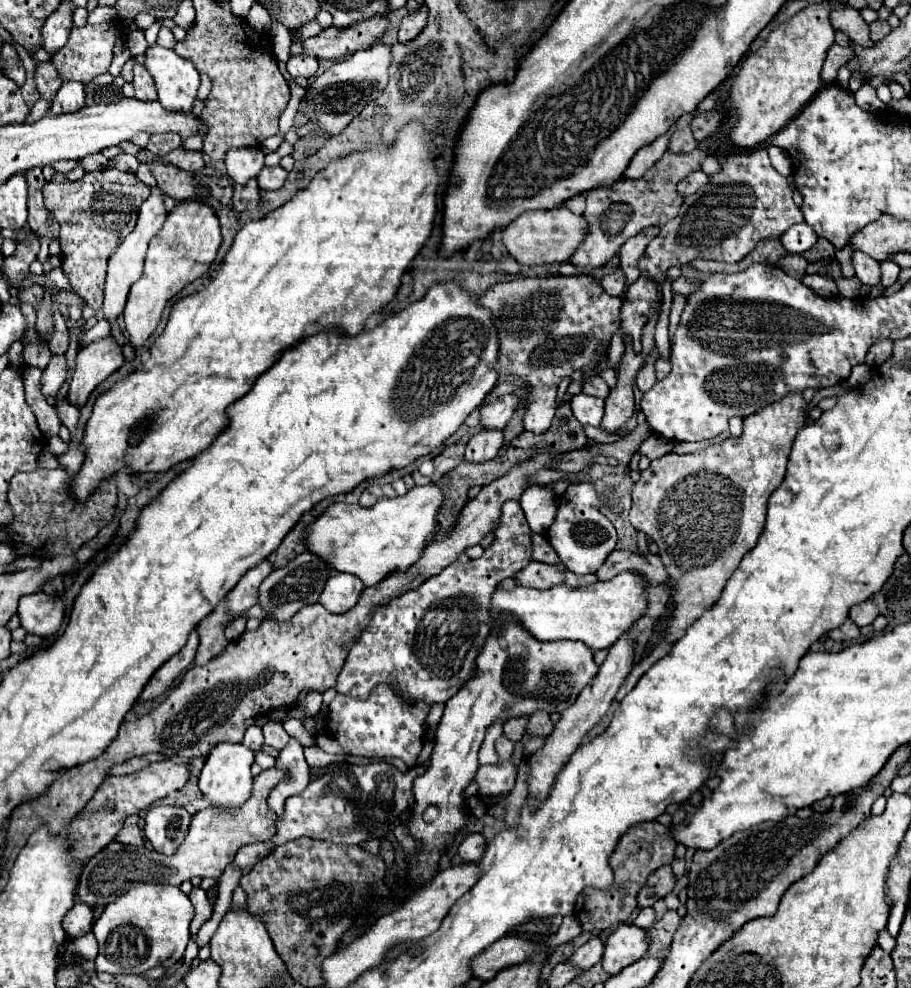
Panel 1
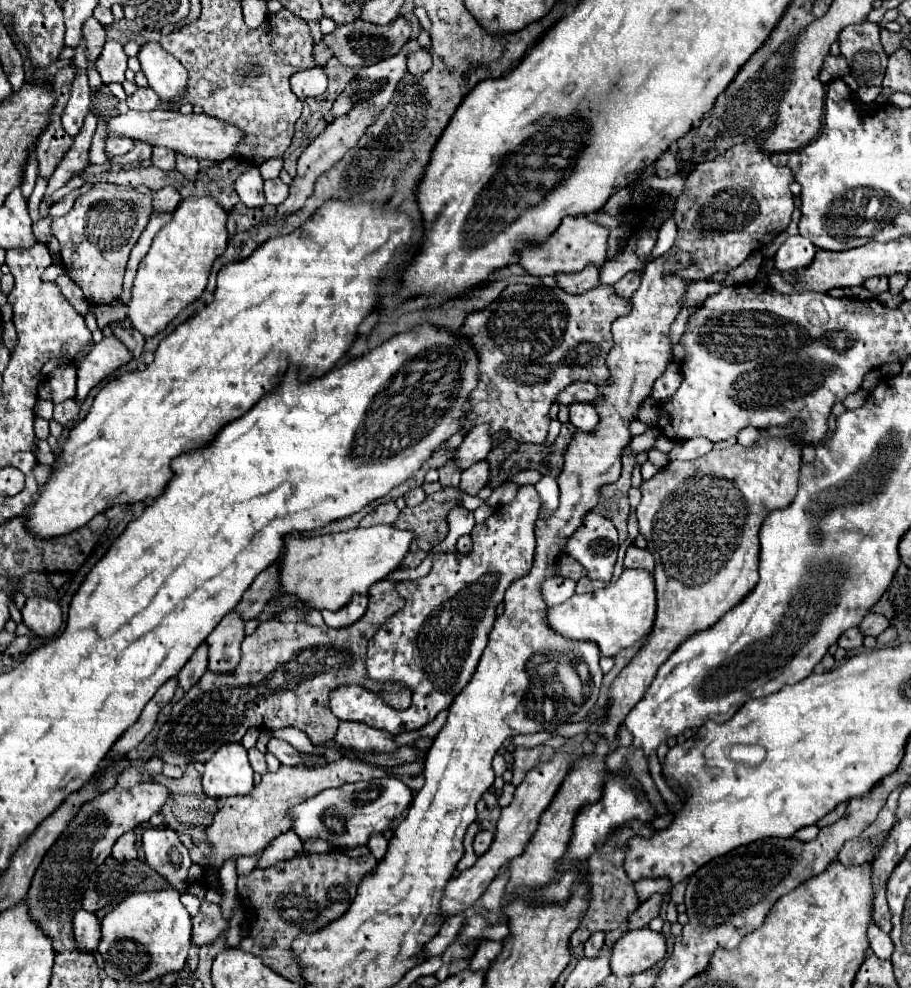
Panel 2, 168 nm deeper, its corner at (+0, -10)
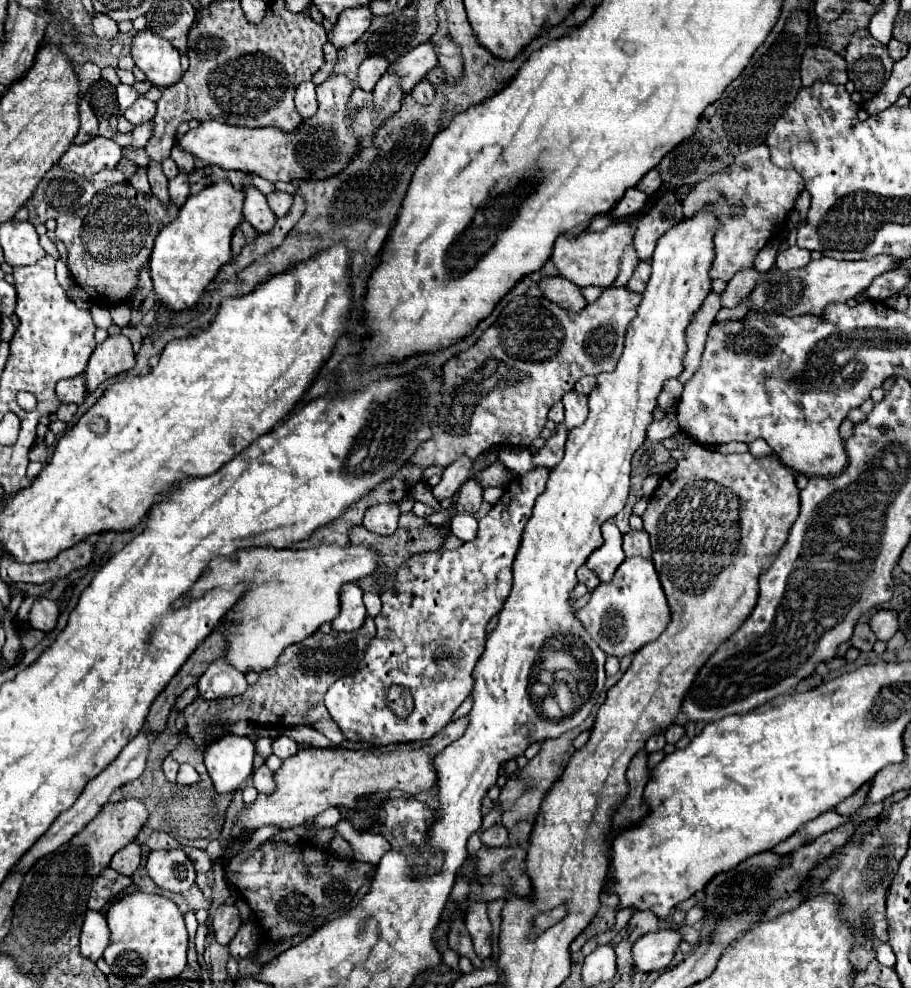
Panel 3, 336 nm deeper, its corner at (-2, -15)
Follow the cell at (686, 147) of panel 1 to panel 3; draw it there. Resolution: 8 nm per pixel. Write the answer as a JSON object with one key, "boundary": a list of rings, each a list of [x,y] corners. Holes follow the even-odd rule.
{"boundary":[[[654,168],[654,170],[650,170],[638,184],[636,184],[636,188],[638,190],[642,190],[642,192],[646,192],[646,194],[654,194],[656,190],[658,190],[658,186],[662,184],[662,180],[660,180],[660,174],[658,174],[658,170]]]}

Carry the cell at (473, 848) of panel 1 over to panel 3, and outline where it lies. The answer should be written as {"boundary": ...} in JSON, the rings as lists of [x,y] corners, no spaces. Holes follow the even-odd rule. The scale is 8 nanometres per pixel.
{"boundary":[[[496,824],[496,826],[482,832],[482,842],[486,846],[492,846],[492,848],[504,846],[508,842],[508,830],[502,824]]]}

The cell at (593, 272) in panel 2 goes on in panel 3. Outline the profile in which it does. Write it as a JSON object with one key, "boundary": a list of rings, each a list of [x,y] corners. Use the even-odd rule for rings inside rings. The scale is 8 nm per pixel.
{"boundary":[[[562,276],[556,278],[542,278],[538,282],[544,298],[552,300],[554,304],[560,304],[560,308],[568,312],[580,312],[586,306],[586,300],[580,292],[580,286],[572,284],[570,280],[564,280]]]}

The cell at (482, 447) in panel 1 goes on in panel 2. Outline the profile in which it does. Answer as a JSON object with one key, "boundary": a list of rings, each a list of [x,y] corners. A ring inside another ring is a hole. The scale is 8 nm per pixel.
{"boundary":[[[488,461],[474,463],[474,465],[470,465],[468,469],[462,471],[460,489],[464,493],[468,493],[468,495],[476,495],[488,483],[488,477],[490,477],[490,465],[488,465]]]}

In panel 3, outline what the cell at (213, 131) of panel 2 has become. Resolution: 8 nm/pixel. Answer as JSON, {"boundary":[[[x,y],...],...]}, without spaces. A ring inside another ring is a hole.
{"boundary":[[[342,74],[328,76],[322,84],[316,86],[318,112],[310,118],[304,118],[302,124],[292,132],[276,128],[238,128],[208,120],[202,122],[196,130],[190,130],[186,136],[182,136],[178,140],[178,146],[208,164],[216,164],[224,170],[256,174],[270,182],[292,182],[306,178],[322,180],[336,176],[354,160],[360,150],[360,140],[352,132],[352,120],[360,108],[348,110],[354,88],[356,84]]]}

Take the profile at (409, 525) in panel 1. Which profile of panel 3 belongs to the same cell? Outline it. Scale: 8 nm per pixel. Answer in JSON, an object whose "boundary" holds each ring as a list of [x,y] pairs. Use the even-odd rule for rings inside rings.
{"boundary":[[[316,546],[316,548],[304,548],[304,550],[276,550],[276,548],[248,548],[240,550],[236,560],[228,558],[214,558],[210,566],[204,570],[202,578],[188,590],[186,600],[200,598],[206,592],[214,588],[230,590],[236,584],[246,584],[246,592],[240,596],[240,600],[224,614],[224,620],[232,620],[236,628],[232,628],[232,640],[228,640],[228,648],[224,652],[224,660],[232,664],[242,674],[248,672],[264,672],[268,668],[276,666],[278,656],[284,652],[288,644],[302,642],[308,636],[312,636],[324,622],[332,622],[338,616],[340,610],[340,586],[344,582],[358,582],[364,576],[370,576],[376,570],[380,556],[366,548],[366,546]]]}

